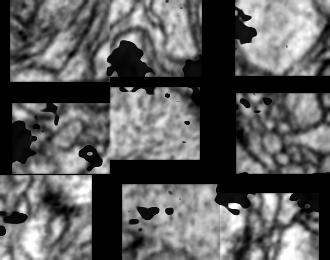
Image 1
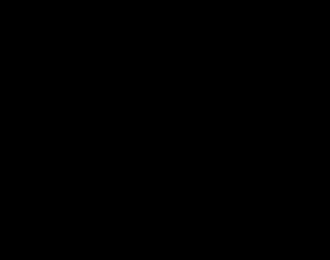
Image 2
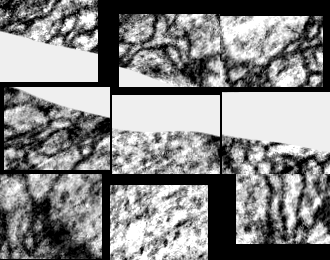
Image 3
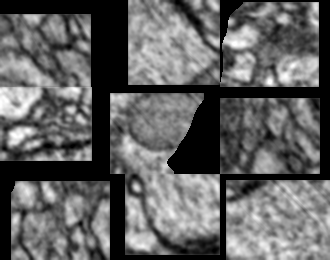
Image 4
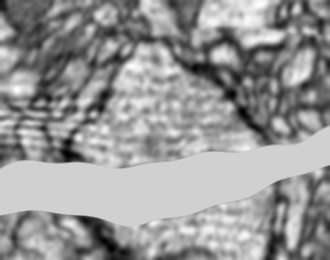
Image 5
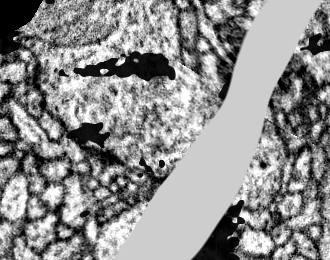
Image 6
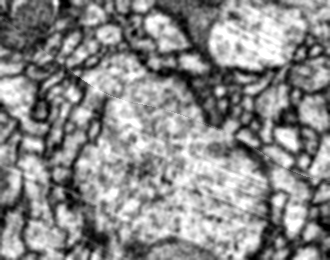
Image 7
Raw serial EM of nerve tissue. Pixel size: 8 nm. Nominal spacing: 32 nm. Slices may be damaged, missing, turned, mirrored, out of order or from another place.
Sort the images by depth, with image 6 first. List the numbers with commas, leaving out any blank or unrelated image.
6, 7, 5, 4, 3, 1

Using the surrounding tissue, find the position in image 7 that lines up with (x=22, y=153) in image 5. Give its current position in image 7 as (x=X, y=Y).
(x=28, y=198)

